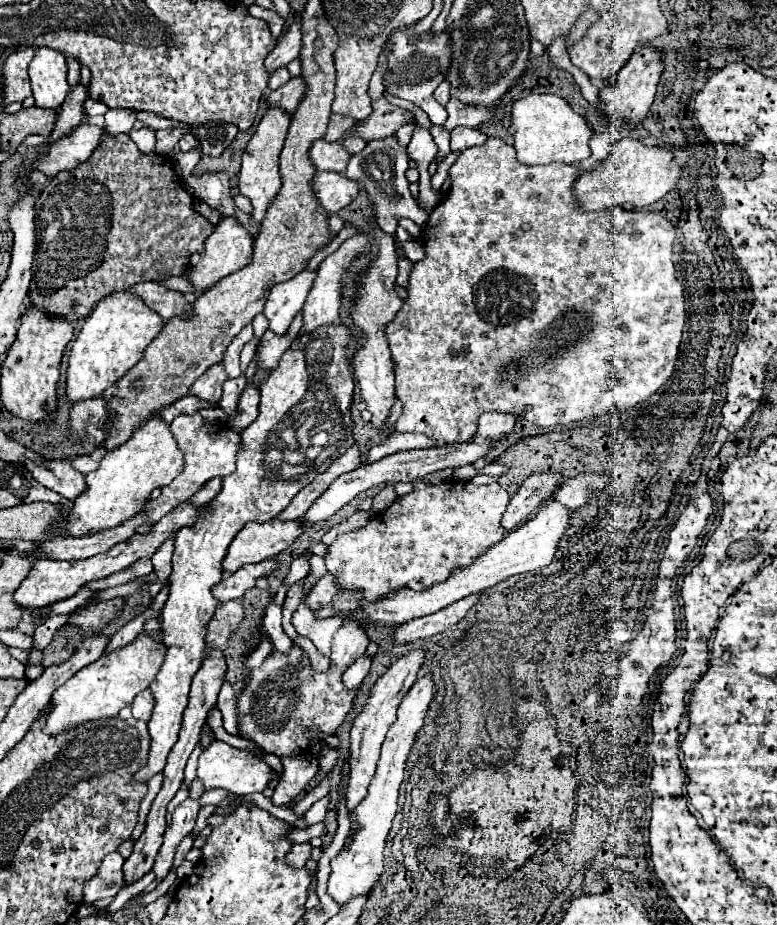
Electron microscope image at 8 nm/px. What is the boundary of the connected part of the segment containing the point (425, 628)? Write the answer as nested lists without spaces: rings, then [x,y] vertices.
[[[472,594],[472,596],[466,596],[434,614],[428,614],[428,616],[422,616],[422,618],[414,618],[406,624],[400,624],[394,632],[394,640],[398,644],[408,644],[408,642],[416,642],[416,640],[422,640],[422,638],[430,638],[438,632],[444,632],[446,628],[450,628],[452,624],[460,622],[468,610],[472,606],[478,604],[482,594]]]

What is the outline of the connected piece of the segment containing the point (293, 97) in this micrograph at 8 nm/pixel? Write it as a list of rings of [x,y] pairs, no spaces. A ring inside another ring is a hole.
[[[296,76],[296,78],[290,78],[278,90],[270,92],[268,104],[284,108],[286,112],[294,112],[298,108],[298,104],[300,104],[300,100],[302,100],[304,94],[306,94],[306,82],[304,82],[302,76]]]

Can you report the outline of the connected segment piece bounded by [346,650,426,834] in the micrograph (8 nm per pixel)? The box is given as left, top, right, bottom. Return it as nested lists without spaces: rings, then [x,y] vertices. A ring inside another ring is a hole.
[[[412,650],[406,656],[402,656],[396,664],[392,664],[378,678],[362,714],[358,714],[356,720],[354,720],[354,726],[352,726],[352,732],[350,732],[350,752],[352,752],[350,754],[350,786],[348,786],[348,796],[346,796],[346,808],[348,808],[350,824],[352,824],[350,834],[354,834],[360,828],[356,818],[354,818],[354,808],[366,798],[368,786],[370,786],[370,782],[374,778],[374,772],[376,772],[376,764],[378,764],[378,758],[380,758],[380,748],[382,748],[382,742],[386,738],[386,732],[396,720],[396,710],[398,710],[402,698],[406,696],[410,686],[416,682],[416,676],[418,676],[418,672],[424,664],[424,658],[426,658],[426,650]]]

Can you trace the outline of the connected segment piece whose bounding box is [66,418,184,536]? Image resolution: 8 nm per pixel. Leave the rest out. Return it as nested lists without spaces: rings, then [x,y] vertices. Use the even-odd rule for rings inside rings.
[[[158,418],[148,420],[130,436],[126,444],[108,452],[96,472],[86,476],[88,490],[74,500],[74,510],[68,514],[68,534],[96,534],[134,518],[152,490],[170,484],[182,472],[182,468],[184,456],[176,446],[170,426]]]

